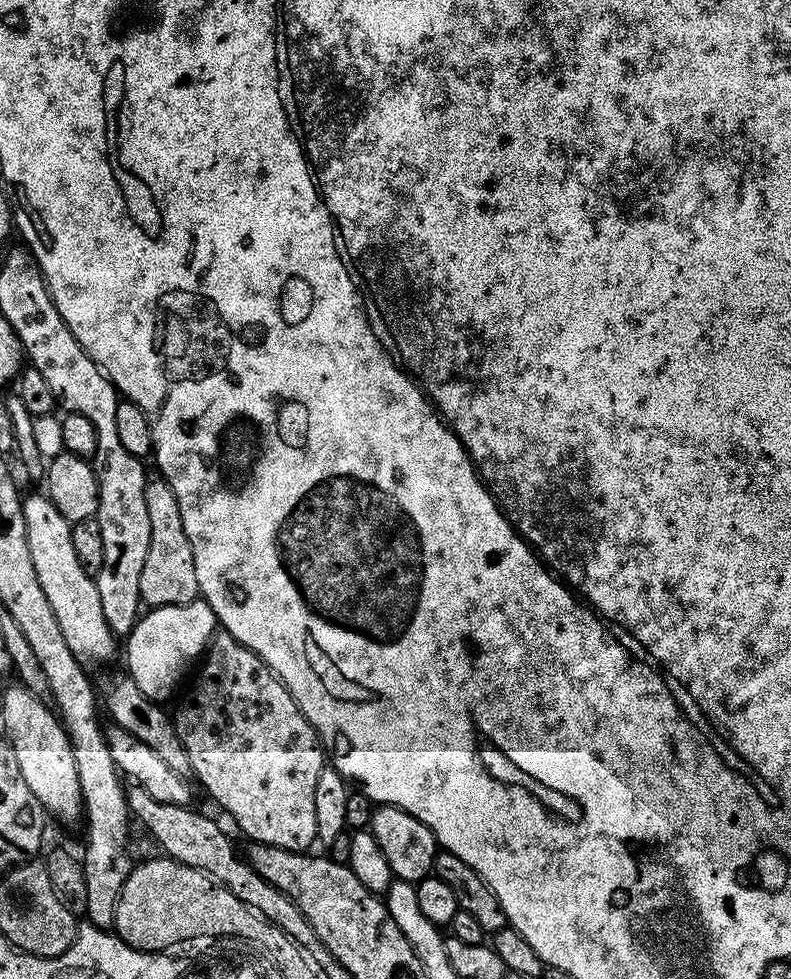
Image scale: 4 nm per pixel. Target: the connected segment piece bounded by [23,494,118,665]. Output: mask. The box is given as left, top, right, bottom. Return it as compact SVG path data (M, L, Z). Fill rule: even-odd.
M25 495L23 502L30 558L34 558L34 570L38 574L42 594L46 594L46 602L50 602L54 610L54 618L58 618L58 626L66 637L66 646L70 646L81 662L89 665L106 663L115 654L118 640L106 622L106 614L102 614L102 598L98 598L95 579L88 576L82 566L78 566L74 542L70 542L72 525L62 518L62 514L58 514L47 495Z

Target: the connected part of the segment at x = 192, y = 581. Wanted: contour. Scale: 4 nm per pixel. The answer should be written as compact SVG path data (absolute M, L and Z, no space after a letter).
M162 478L149 479L146 486L146 510L150 513L150 550L142 565L142 578L138 578L140 599L149 609L188 604L200 596L198 574L194 574L194 550L190 546L190 538L186 538L186 526L182 526L182 510L178 506L178 498Z

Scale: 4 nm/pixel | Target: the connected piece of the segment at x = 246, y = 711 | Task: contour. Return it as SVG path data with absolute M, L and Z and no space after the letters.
M220 630L213 636L211 644L208 645L199 665L200 673L184 700L184 705L174 712L176 729L182 738L182 746L186 746L186 754L190 754L190 766L192 776L200 779L200 784L232 815L232 820L245 832L249 841L257 844L269 844L285 848L291 852L308 852L311 844L317 843L316 823L314 822L314 786L318 782L318 774L326 766L326 752L322 747L322 741L316 735L312 724L302 714L302 710L294 702L294 698L288 693L288 688L277 678L276 673L268 669L268 663L256 652L252 652L242 642L234 639L229 632Z

